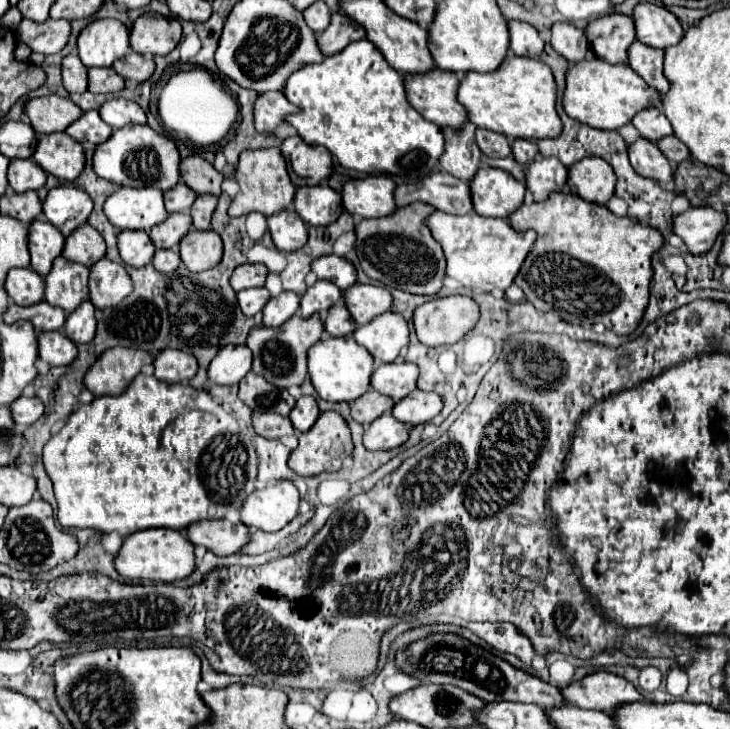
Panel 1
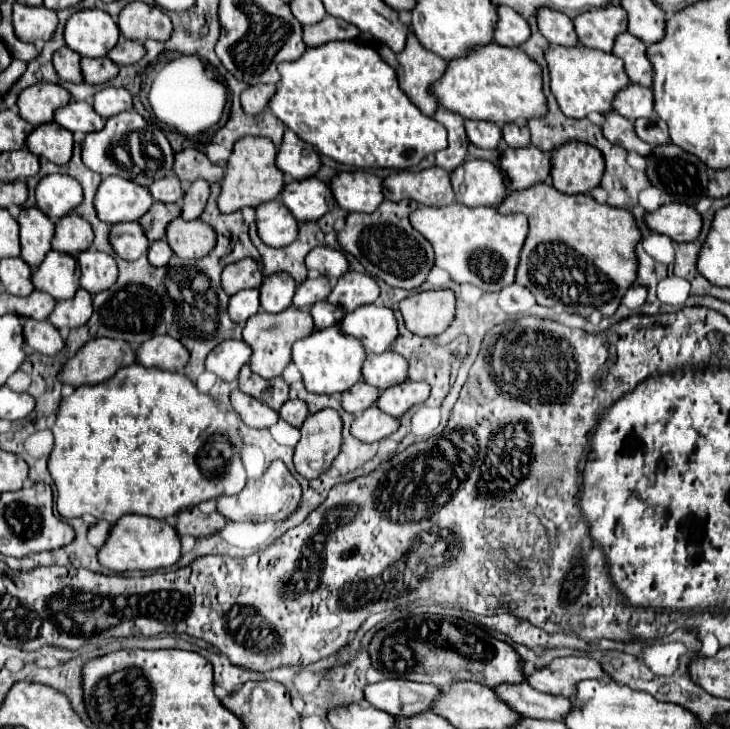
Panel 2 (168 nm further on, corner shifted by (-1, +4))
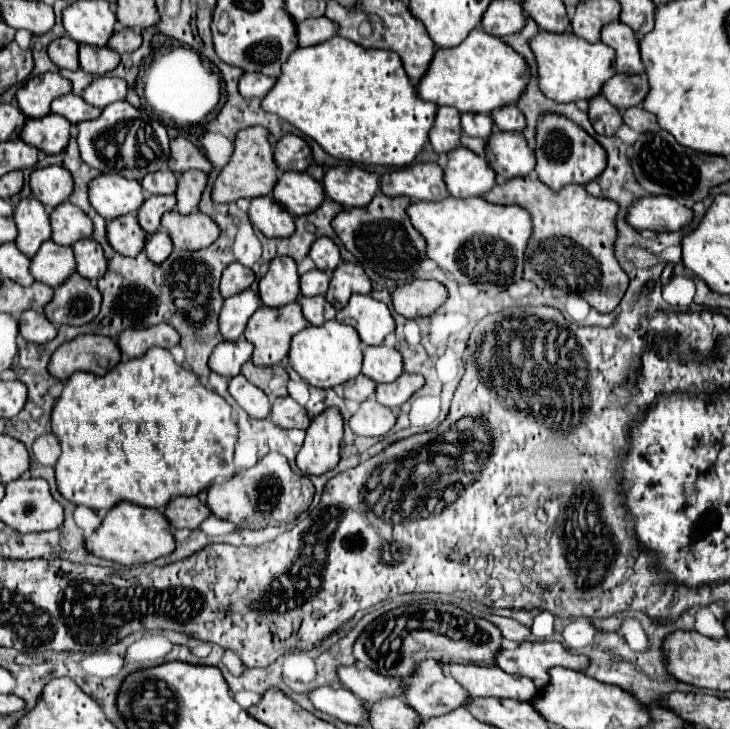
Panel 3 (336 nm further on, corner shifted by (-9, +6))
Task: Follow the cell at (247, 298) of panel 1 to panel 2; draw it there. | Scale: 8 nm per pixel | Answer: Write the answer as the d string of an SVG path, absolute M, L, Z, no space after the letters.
M244 289L238 291L236 295L230 297L228 301L228 315L232 319L232 323L246 323L246 319L250 315L256 315L260 311L260 303L258 303L258 289Z

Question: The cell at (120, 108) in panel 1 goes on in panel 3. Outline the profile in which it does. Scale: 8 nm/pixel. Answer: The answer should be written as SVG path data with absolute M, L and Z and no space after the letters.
M98 77L86 91L82 93L82 99L88 101L94 107L108 107L110 103L124 101L126 99L126 81L118 77Z

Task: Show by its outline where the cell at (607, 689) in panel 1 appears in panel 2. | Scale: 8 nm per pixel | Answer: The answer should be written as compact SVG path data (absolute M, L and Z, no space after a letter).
M558 657L542 669L534 669L526 675L526 683L534 689L550 695L572 697L576 693L576 683L582 679L602 679L604 671L600 663L592 657Z

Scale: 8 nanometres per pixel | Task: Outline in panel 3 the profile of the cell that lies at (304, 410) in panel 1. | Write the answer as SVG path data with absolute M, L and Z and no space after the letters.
M280 397L278 401L274 401L270 419L272 419L272 423L276 423L284 429L290 429L290 427L308 429L308 425L310 425L306 407L296 403L292 397Z

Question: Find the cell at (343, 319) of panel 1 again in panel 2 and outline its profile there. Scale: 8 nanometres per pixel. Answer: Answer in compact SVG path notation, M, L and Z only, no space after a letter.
M326 301L314 303L310 313L312 313L316 329L326 329L326 327L338 325L342 321L342 317L344 317L344 309L342 307L334 307L334 305L326 303Z

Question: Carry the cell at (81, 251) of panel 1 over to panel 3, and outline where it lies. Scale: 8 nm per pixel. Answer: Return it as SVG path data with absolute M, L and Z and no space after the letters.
M70 201L58 205L50 213L50 221L52 221L52 241L58 245L72 245L72 241L88 239L92 237L94 231L90 217L84 211L76 209L76 205L72 205Z

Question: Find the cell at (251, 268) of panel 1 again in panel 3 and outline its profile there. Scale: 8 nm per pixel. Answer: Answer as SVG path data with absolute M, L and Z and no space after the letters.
M236 261L224 269L222 281L220 281L220 293L224 299L232 297L232 295L248 289L254 283L254 279L256 279L254 271Z

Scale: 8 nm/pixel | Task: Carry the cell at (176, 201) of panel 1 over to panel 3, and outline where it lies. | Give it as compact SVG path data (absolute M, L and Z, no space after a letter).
M168 169L160 173L148 173L148 177L144 177L140 183L148 195L174 195L178 187L176 175Z

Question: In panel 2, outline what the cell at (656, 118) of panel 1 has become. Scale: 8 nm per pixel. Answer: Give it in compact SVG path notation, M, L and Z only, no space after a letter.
M630 83L628 87L624 87L624 91L616 93L616 99L612 101L612 111L620 113L630 121L638 117L652 117L654 113L652 89Z

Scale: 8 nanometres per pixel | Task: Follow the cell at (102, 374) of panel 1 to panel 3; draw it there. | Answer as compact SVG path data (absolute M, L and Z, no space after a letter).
M78 335L52 355L48 371L60 381L68 381L76 371L106 375L120 359L122 351L114 339L102 335Z

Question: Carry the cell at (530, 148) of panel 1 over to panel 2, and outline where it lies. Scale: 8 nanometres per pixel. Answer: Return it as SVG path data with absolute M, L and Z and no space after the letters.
M506 123L502 127L502 139L508 147L526 147L530 145L530 131L524 123Z

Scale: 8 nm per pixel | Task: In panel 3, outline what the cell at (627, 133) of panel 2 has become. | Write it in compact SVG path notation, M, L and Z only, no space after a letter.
M596 97L596 101L590 101L588 115L590 115L590 121L592 121L596 133L600 133L600 135L614 137L616 131L620 129L620 125L624 125L620 111L614 105L610 105L604 97Z

